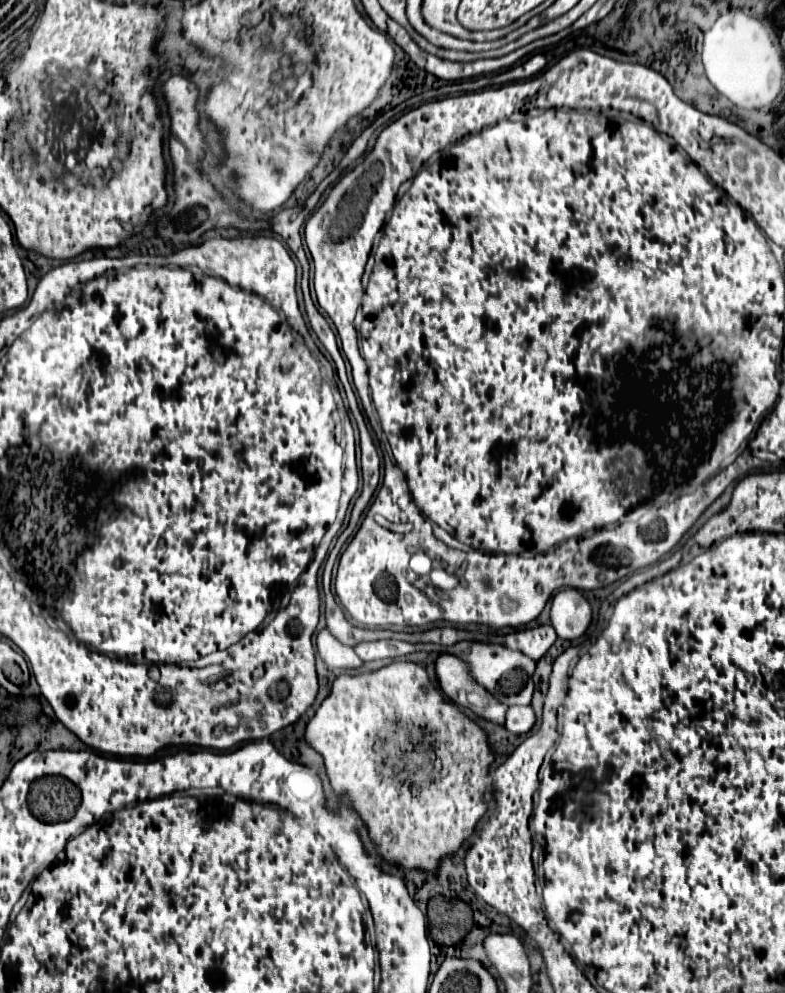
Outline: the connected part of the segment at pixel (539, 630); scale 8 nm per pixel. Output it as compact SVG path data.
M551 625L525 627L507 635L493 635L493 641L505 643L511 649L519 649L535 661L539 661L547 653L547 649L555 643L555 639L557 639L557 633L553 631Z

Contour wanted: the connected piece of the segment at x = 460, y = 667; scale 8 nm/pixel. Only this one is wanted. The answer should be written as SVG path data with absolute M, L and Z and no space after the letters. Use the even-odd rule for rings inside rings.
M443 653L437 659L435 671L443 693L453 703L469 707L477 717L487 721L499 725L505 723L505 703L497 703L497 697L489 695L489 691L485 691L485 687L479 683L473 683L473 677L469 677L469 663L465 663L461 657Z

